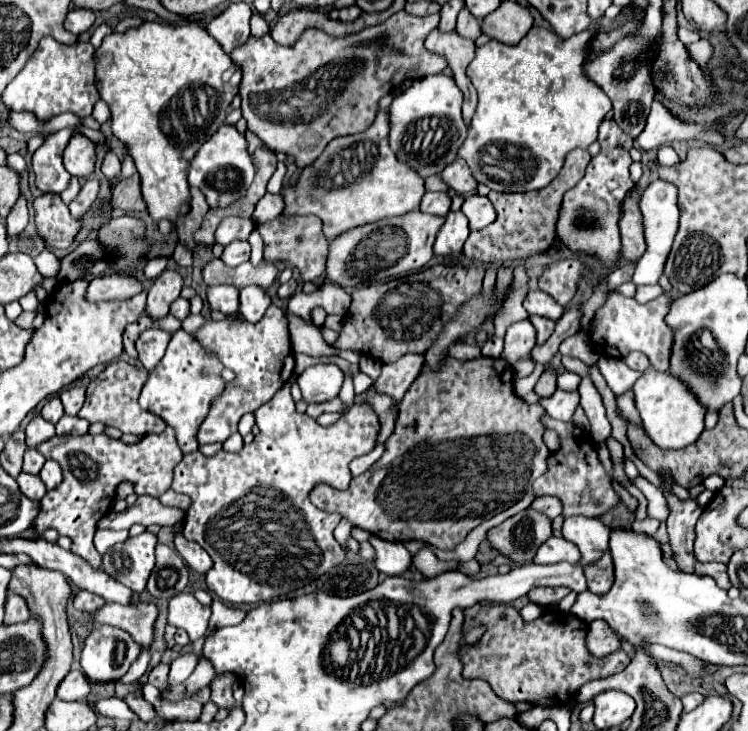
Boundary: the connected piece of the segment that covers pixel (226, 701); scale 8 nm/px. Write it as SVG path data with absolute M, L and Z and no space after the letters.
M221 673L211 681L211 701L217 707L233 707L235 699L231 695L231 687L237 681L237 675L233 673Z

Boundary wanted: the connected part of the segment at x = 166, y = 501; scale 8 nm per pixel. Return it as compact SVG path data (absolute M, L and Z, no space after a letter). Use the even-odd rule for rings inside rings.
M173 489L165 491L165 493L159 497L159 501L161 501L163 505L171 505L171 507L179 507L179 509L187 509L187 507L189 507L189 503L191 503L191 499L189 499L187 495L175 493Z

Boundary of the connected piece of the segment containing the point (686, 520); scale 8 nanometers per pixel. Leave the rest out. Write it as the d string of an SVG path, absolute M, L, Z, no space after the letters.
M659 473L663 483L663 495L667 499L669 507L669 519L667 519L667 531L671 539L671 547L675 553L675 561L681 571L685 573L699 573L699 575L711 575L721 589L729 589L729 577L725 567L703 567L693 557L693 541L695 541L695 525L701 515L701 507L695 503L695 499L679 499L673 493L673 479L669 473Z

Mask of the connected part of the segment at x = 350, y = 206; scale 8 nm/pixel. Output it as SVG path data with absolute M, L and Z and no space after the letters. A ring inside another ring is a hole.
M391 95L381 99L377 119L367 131L333 139L309 167L301 169L301 175L297 177L297 183L293 183L293 187L289 187L289 183L283 185L283 215L321 217L323 235L327 237L327 241L333 241L353 227L375 223L377 219L385 217L405 215L419 207L425 193L423 177L405 163L399 163L389 149L387 109L391 99Z

